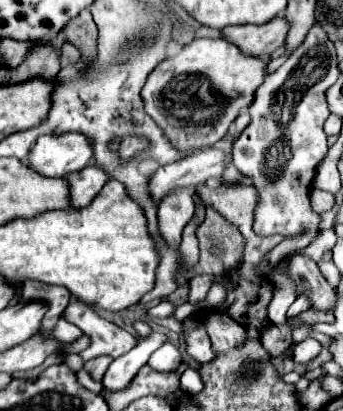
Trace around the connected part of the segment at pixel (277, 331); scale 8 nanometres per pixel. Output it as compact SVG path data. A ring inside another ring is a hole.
M269 325L269 329L265 329L265 333L261 335L261 343L273 357L277 357L293 345L291 333L291 325Z

